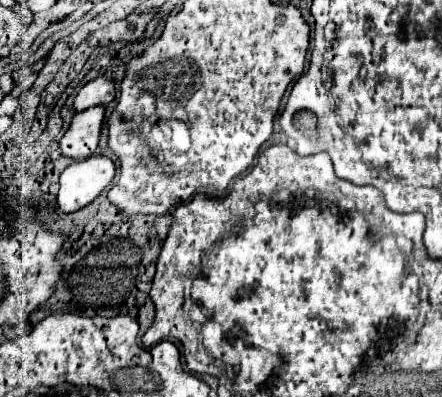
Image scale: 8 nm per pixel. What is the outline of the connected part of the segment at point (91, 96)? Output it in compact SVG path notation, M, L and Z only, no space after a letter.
M98 76L94 80L90 80L76 96L74 100L74 108L78 112L90 108L90 106L106 106L114 100L116 96L116 88L114 88L114 82L112 78L106 78L106 76Z

